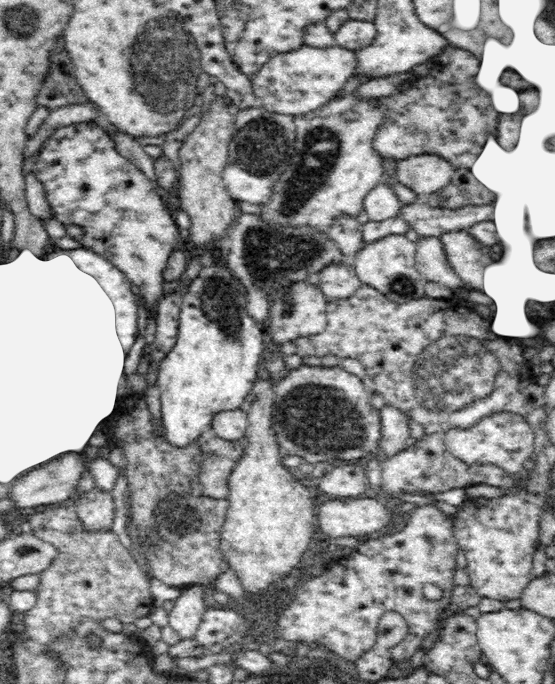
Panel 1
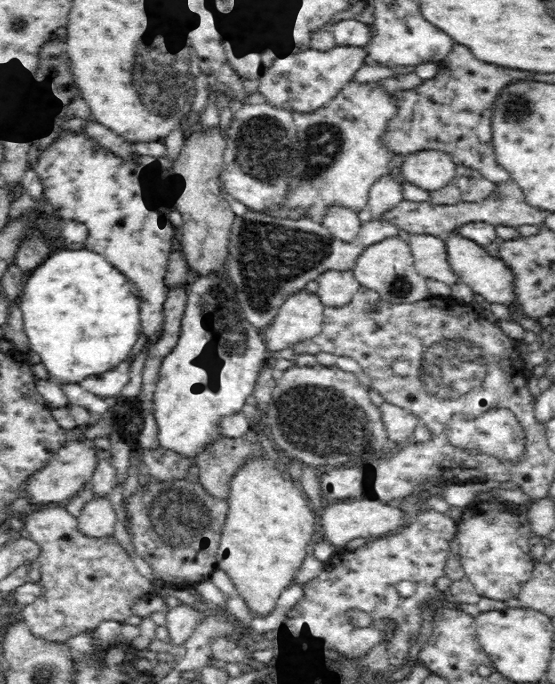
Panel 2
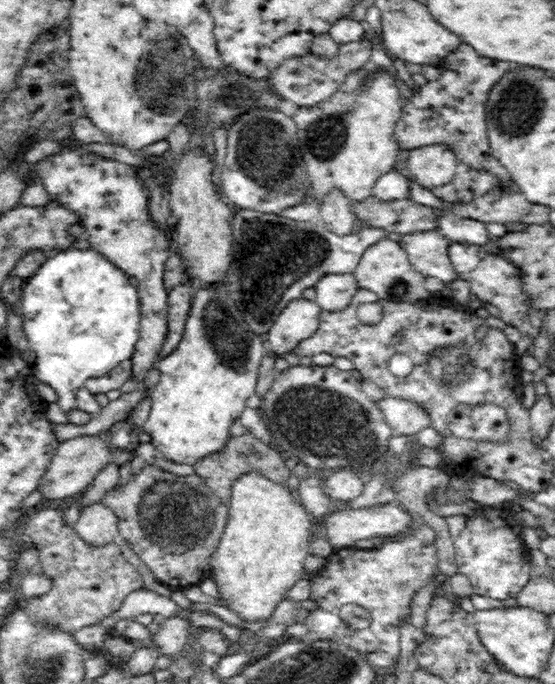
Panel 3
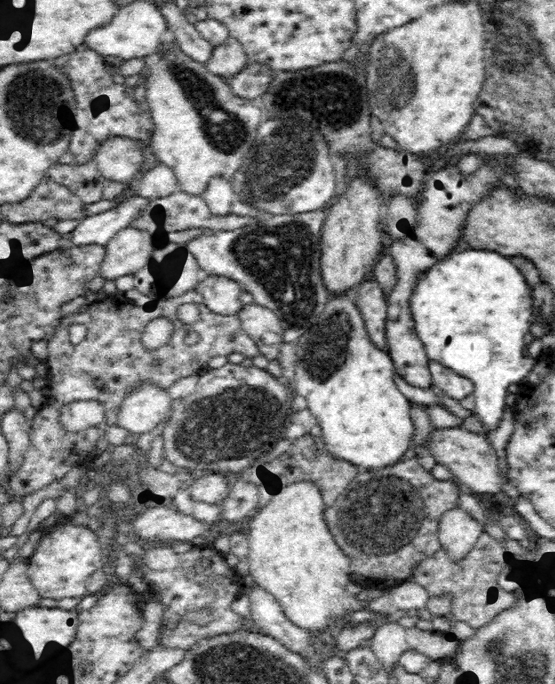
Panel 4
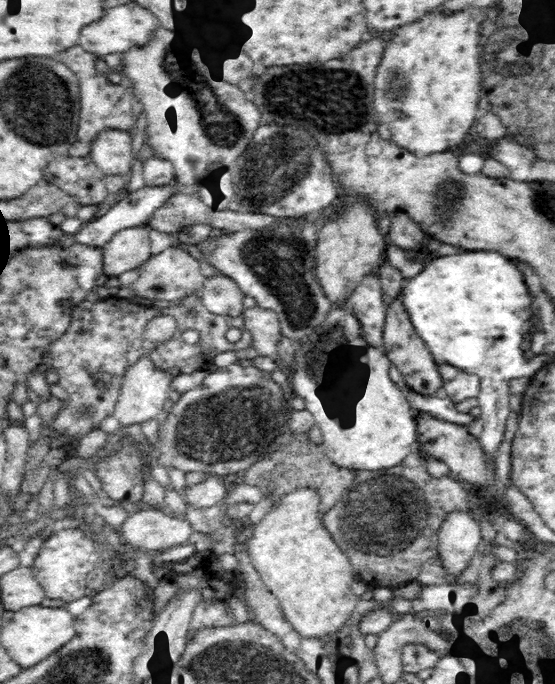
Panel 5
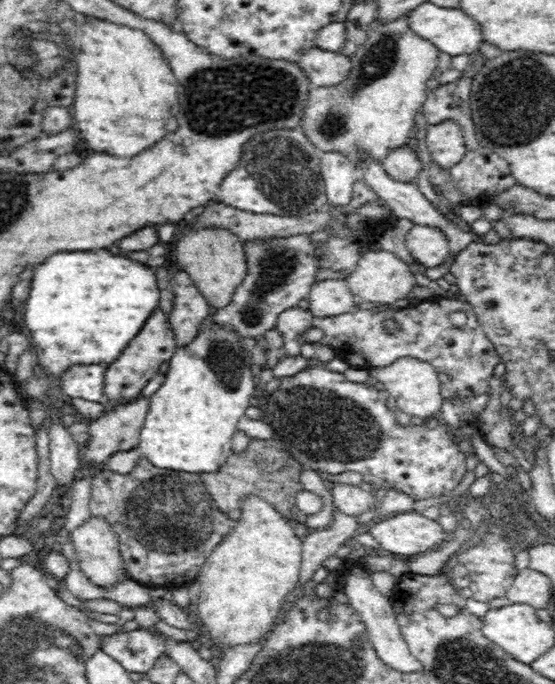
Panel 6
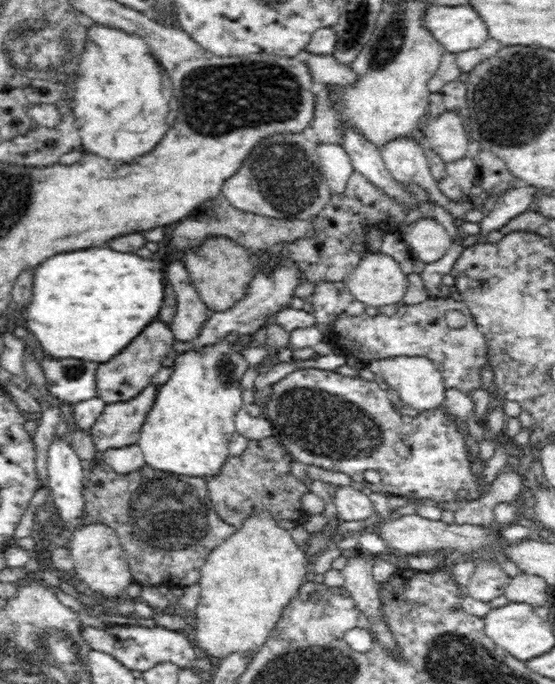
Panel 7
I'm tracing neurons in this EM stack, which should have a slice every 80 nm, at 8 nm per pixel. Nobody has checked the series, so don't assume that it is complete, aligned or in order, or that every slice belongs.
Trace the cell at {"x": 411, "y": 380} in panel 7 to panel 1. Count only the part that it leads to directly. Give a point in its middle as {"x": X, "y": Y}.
{"x": 395, "y": 424}

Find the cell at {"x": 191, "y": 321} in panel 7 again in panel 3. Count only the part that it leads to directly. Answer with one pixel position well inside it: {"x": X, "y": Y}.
{"x": 180, "y": 298}

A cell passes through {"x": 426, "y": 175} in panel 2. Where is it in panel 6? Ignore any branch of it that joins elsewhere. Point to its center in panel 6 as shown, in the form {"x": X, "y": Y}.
{"x": 446, "y": 144}

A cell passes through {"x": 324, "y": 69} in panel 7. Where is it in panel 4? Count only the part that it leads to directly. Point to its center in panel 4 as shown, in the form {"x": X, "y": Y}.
{"x": 228, "y": 59}

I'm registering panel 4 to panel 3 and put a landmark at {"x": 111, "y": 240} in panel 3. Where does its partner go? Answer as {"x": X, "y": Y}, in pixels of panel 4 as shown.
{"x": 443, "y": 240}

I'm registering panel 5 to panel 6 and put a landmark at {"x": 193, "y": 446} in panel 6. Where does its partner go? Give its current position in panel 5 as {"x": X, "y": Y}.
{"x": 361, "y": 446}

